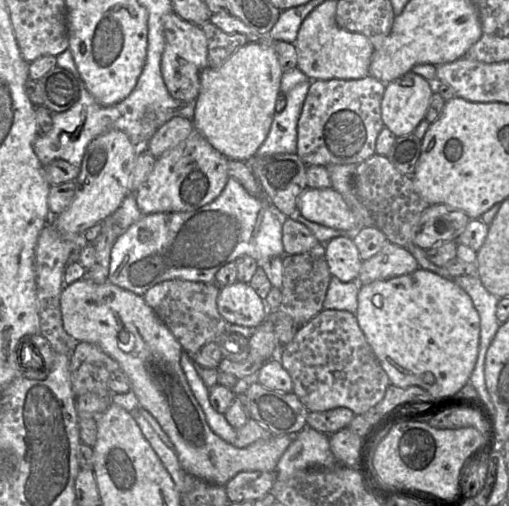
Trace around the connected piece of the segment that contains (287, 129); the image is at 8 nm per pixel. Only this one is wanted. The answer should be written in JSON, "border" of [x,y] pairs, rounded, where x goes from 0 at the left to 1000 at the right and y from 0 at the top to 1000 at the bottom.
{"border":[[[613,158],[580,170],[562,188],[564,209],[550,221],[542,223],[536,235],[528,265],[505,298],[505,308],[530,308],[544,304],[583,304],[585,287],[585,241],[603,194]]]}

